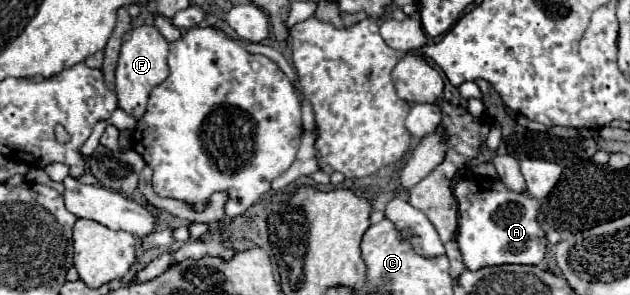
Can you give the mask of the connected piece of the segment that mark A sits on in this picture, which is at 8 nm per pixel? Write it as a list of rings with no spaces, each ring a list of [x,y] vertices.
[[[460,178],[452,188],[458,200],[458,246],[468,270],[500,264],[540,264],[546,254],[546,232],[538,220],[540,202],[524,192],[514,192],[502,180]]]

